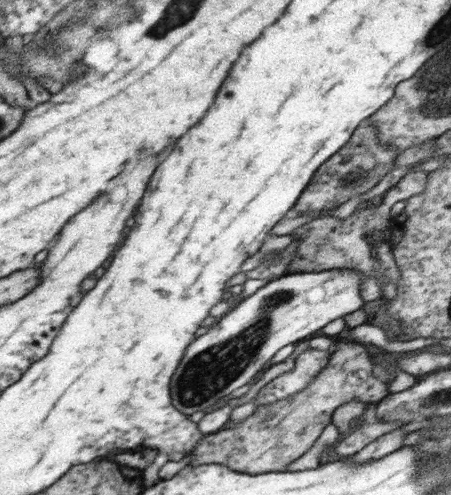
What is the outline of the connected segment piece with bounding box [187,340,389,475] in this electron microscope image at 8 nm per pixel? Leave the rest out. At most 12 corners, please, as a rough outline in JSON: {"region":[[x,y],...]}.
{"region":[[341,340],[303,391],[202,436],[187,465],[285,472],[337,406],[388,395]]}

